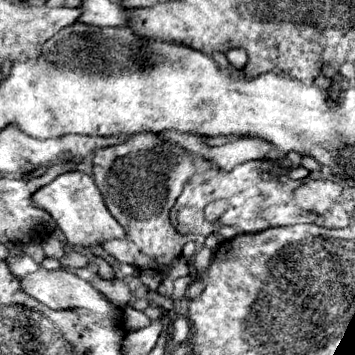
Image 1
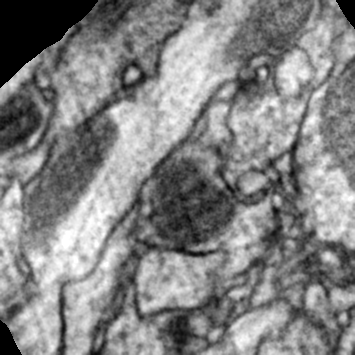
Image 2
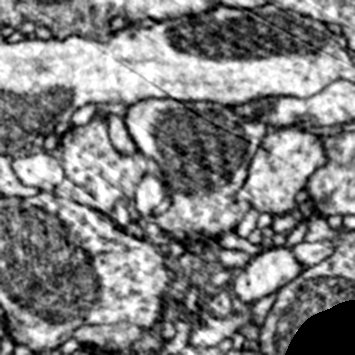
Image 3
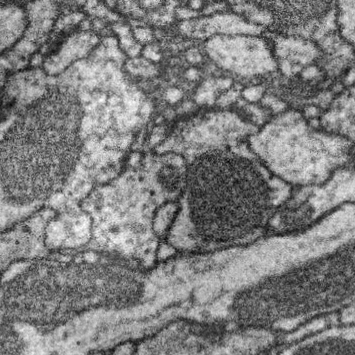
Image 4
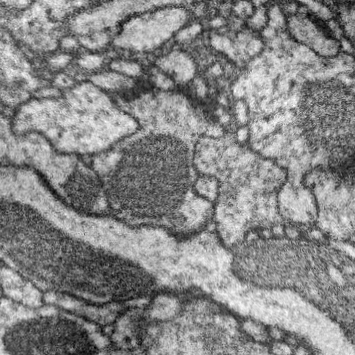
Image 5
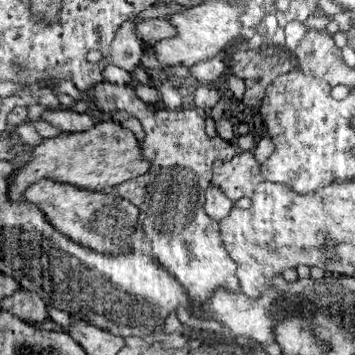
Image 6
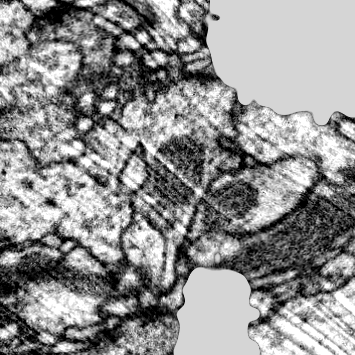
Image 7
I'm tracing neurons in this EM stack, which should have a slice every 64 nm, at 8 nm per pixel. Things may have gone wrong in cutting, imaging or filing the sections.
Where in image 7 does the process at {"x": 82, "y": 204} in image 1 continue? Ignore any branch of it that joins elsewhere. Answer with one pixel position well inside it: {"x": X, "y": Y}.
{"x": 272, "y": 127}

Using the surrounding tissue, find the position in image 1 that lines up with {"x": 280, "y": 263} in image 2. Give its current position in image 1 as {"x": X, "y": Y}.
{"x": 149, "y": 289}

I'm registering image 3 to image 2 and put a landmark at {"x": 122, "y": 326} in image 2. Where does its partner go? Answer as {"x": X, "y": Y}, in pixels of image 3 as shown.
{"x": 345, "y": 149}

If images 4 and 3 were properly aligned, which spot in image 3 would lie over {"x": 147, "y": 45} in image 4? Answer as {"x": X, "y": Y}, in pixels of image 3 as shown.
{"x": 183, "y": 316}

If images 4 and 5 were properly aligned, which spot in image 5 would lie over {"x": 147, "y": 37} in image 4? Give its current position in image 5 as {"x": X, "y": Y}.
{"x": 240, "y": 9}

